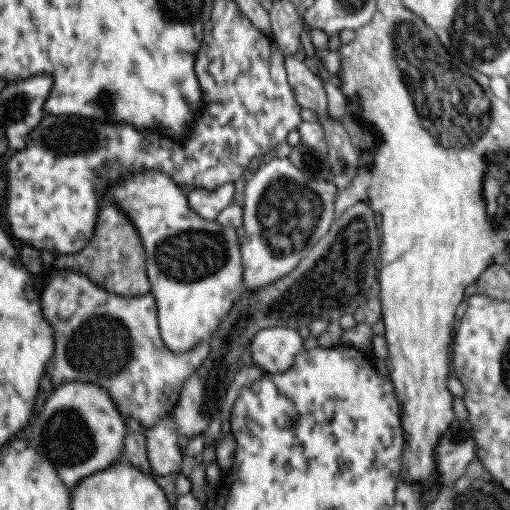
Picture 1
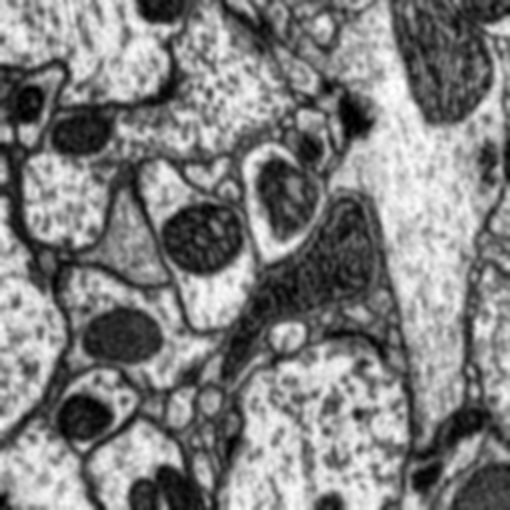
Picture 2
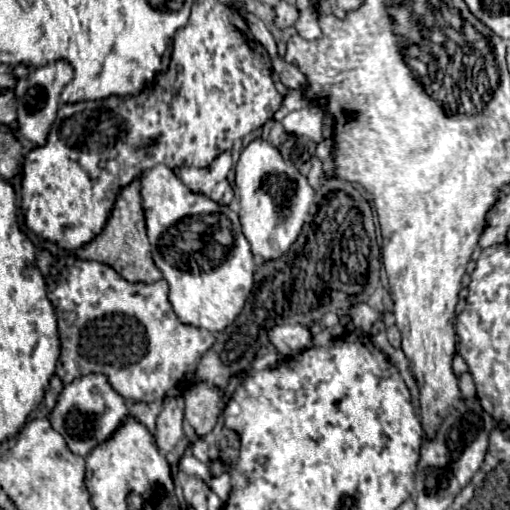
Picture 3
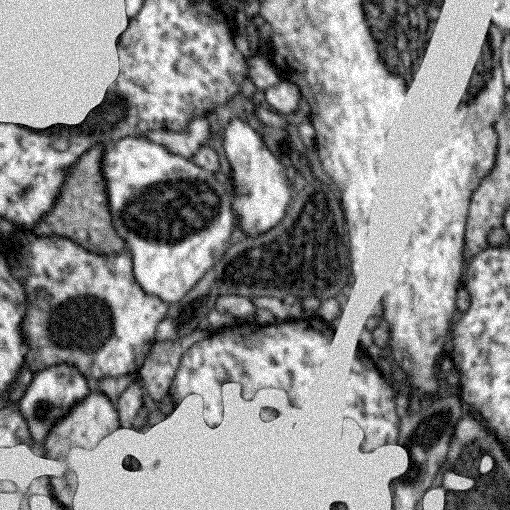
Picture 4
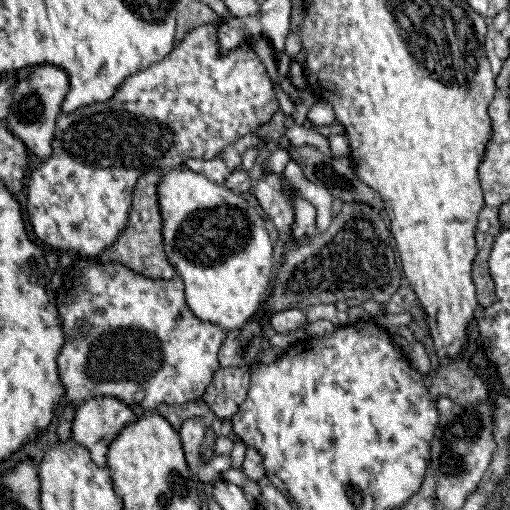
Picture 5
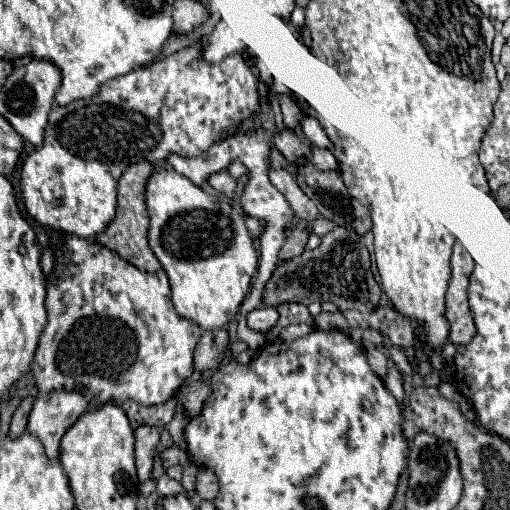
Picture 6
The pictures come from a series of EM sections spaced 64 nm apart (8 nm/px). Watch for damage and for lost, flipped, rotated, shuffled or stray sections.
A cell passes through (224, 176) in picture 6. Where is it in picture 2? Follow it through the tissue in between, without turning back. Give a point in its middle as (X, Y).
(229, 190)

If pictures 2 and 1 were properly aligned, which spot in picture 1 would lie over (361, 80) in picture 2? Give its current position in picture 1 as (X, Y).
(357, 96)

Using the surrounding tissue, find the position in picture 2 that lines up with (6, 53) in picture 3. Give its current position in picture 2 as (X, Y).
(5, 52)

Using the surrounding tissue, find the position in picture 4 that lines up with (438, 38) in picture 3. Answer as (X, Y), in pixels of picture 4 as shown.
(398, 14)

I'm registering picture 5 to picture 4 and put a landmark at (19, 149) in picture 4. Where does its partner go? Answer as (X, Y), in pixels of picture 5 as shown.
(78, 184)

